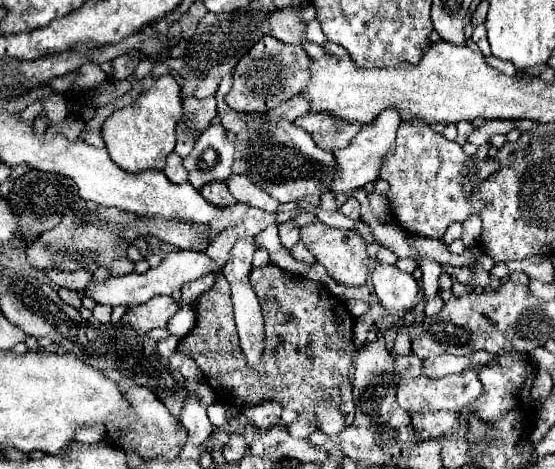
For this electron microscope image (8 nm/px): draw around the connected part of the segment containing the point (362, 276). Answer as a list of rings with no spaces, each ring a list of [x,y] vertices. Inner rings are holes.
[[[314,222],[314,224],[304,226],[300,236],[304,244],[316,256],[316,262],[320,262],[336,282],[350,284],[350,286],[366,284],[368,274],[370,274],[370,258],[366,252],[366,242],[362,240],[362,236],[356,230],[338,230],[322,222]]]

